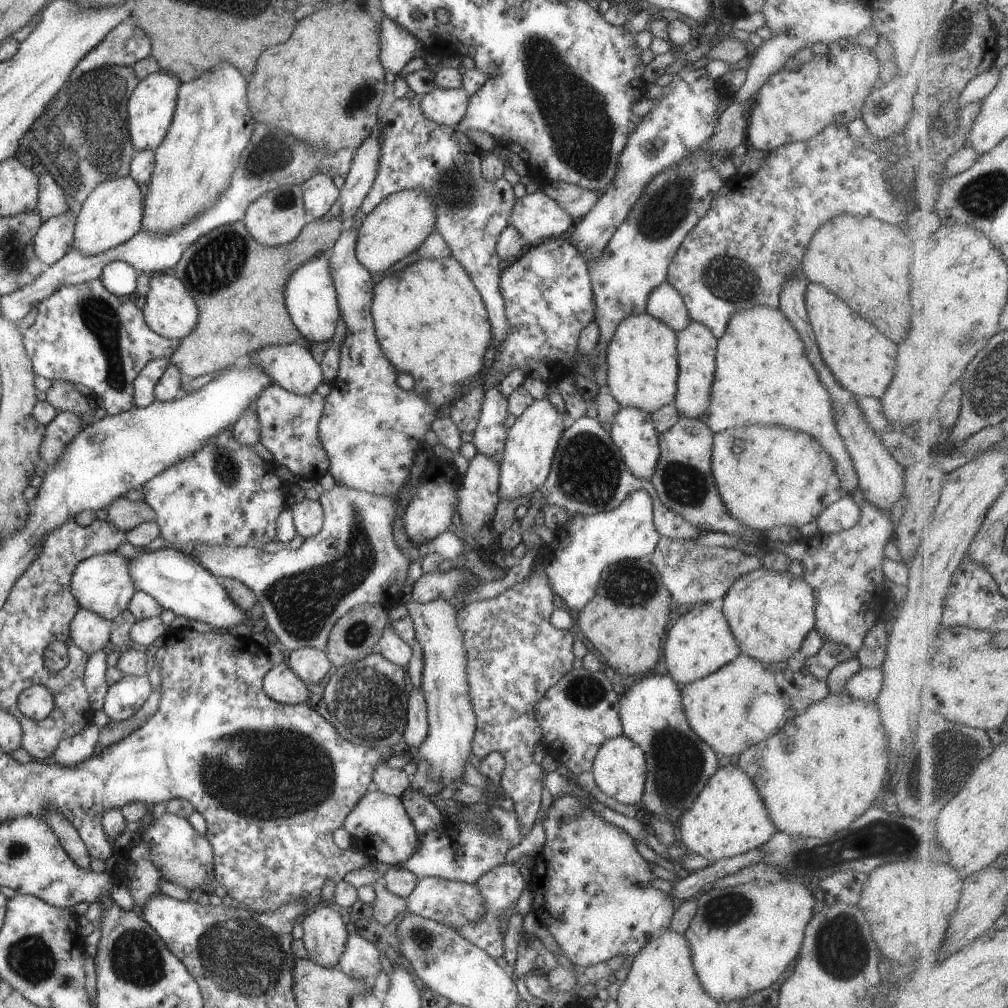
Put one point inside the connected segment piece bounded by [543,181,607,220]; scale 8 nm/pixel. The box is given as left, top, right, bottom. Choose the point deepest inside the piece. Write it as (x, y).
(577, 201)

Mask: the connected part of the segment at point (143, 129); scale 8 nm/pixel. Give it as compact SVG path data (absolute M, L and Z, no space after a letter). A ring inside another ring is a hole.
M166 72L154 73L144 80L139 80L138 86L130 96L130 104L128 104L130 140L132 140L135 151L155 151L160 146L170 128L170 124L172 124L181 84L182 82L178 80L177 76Z

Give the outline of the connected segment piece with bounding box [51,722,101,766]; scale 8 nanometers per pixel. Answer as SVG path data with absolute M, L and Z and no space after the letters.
M93 722L84 726L78 734L65 738L56 746L52 760L58 766L78 766L86 762L94 753L96 743L99 742L100 734Z

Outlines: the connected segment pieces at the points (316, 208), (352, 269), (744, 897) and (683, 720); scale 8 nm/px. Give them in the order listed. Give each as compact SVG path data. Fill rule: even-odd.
M318 173L301 184L304 206L311 220L323 218L339 197L339 188L332 180L332 177Z
M348 224L342 231L338 242L330 251L330 274L334 279L337 296L339 297L339 309L342 320L347 329L344 344L340 352L340 362L337 376L329 381L330 392L324 398L324 410L318 424L318 434L324 450L328 453L330 466L328 472L335 478L336 484L342 484L346 488L369 492L382 496L390 496L399 507L400 494L406 486L410 476L410 468L414 464L414 457L425 442L425 435L432 427L432 422L437 418L439 409L426 402L420 394L414 390L404 390L397 383L396 378L400 374L382 354L380 344L376 338L374 318L371 308L373 301L372 274L360 264L356 254L358 228Z
M786 878L780 882L749 882L702 892L696 898L697 911L685 932L690 944L692 966L704 992L717 1002L736 1006L750 994L777 987L782 974L804 947L804 930L813 916L812 888L802 881Z
M670 675L645 676L619 696L619 716L623 734L636 743L646 757L647 774L641 798L651 816L659 816L675 825L708 779L719 769L720 756L692 730L681 700L681 686Z

